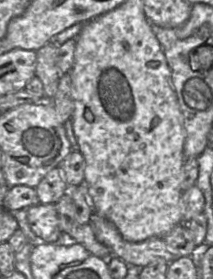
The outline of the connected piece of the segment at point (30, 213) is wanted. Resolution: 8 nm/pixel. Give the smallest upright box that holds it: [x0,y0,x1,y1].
[27,204,62,243]

